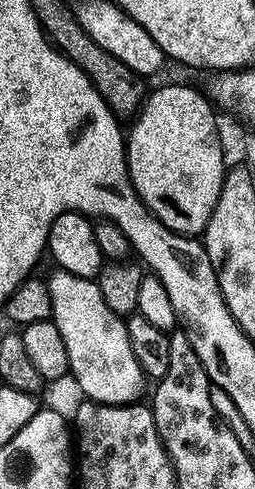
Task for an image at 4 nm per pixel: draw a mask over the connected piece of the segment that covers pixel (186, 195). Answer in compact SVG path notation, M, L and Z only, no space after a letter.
M166 84L163 88L156 89L155 92L153 89L146 99L142 101L136 115L133 117L132 123L134 125L128 128L128 131L125 133L126 171L130 173L130 181L134 184L134 189L138 191L138 197L142 199L142 203L145 204L146 208L157 220L164 226L168 226L168 230L172 230L181 236L192 236L195 238L201 237L208 226L208 218L212 218L212 210L220 198L224 175L224 167L222 168L222 140L218 137L218 124L214 121L216 108L203 93L202 96L196 89L189 88L186 84Z

